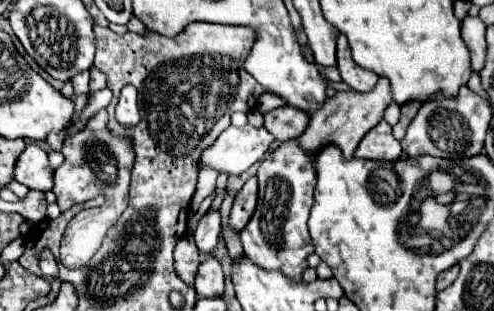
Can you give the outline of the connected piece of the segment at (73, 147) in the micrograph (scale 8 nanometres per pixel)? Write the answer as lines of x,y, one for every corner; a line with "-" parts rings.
97,112
87,126
67,138
61,148
65,162
55,170
55,186
53,192
57,196
57,204
61,212
69,210
73,204
87,202
97,196
105,196
109,206
117,204
119,212
127,208
129,194
129,176
131,176
131,142
119,140
107,130
107,112

